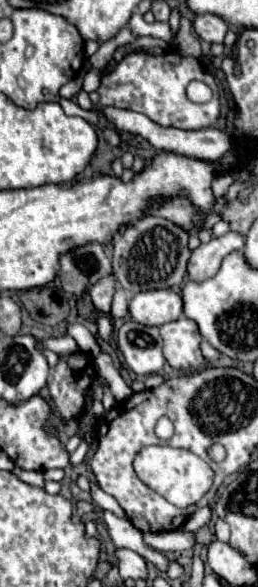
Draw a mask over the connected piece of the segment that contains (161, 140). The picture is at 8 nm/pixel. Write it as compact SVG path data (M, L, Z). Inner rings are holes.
M107 107L105 109L105 115L113 121L113 125L121 131L129 131L129 133L135 133L139 137L143 137L145 141L149 141L155 149L161 149L161 151L171 151L171 153L177 153L177 155L185 155L185 157L193 157L193 159L199 159L199 161L207 161L207 163L217 163L225 157L225 153L229 153L233 149L233 137L225 131L219 131L219 129L199 129L199 131L183 131L183 129L165 129L157 123L153 123L151 119L147 119L145 115L141 113L135 113L135 111L127 111L127 109L115 109L115 107Z

